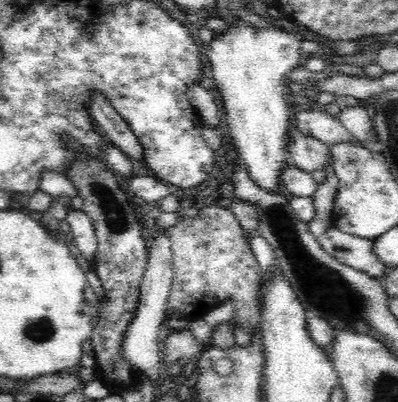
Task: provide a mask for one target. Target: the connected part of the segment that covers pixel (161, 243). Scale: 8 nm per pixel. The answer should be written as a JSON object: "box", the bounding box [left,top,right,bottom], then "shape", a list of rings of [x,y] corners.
{"box":[121,230,173,384],"shape":[[[166,230],[159,233],[158,237],[150,241],[149,257],[147,267],[139,290],[140,303],[136,307],[136,315],[126,328],[122,342],[121,356],[124,361],[142,370],[152,384],[160,380],[160,351],[158,351],[157,335],[162,325],[164,317],[167,315],[167,302],[173,285],[173,252],[170,236]]]}

